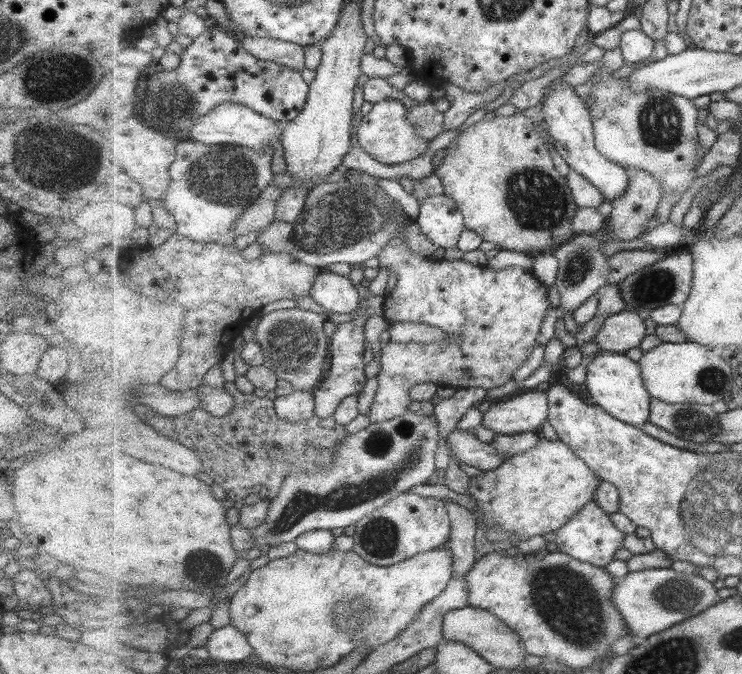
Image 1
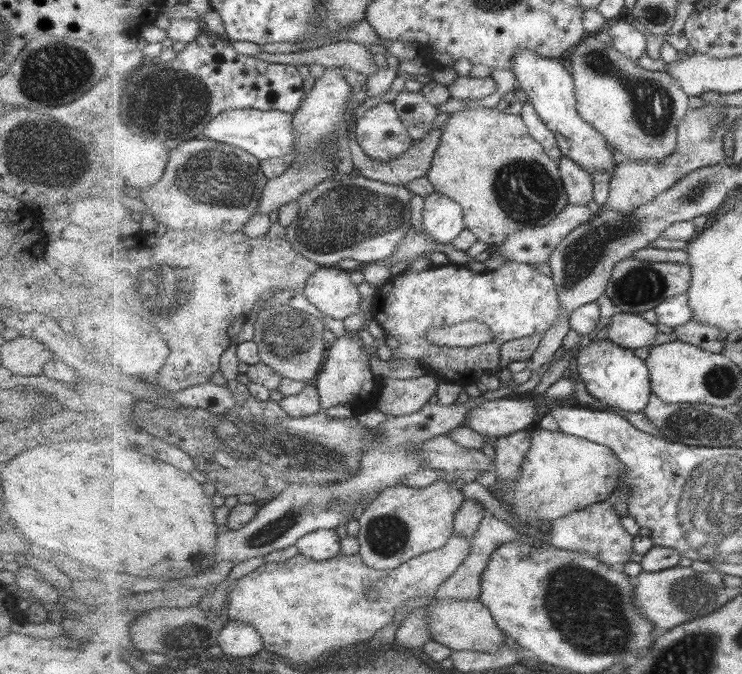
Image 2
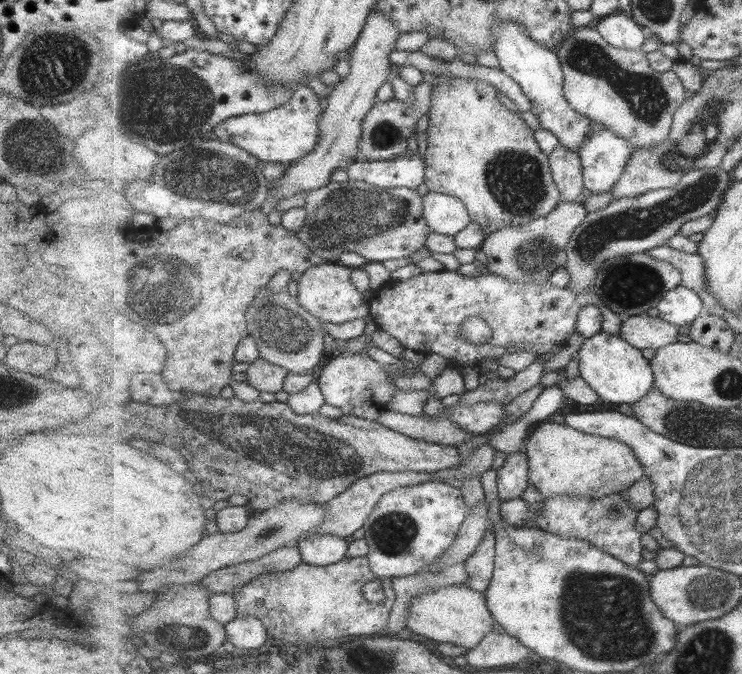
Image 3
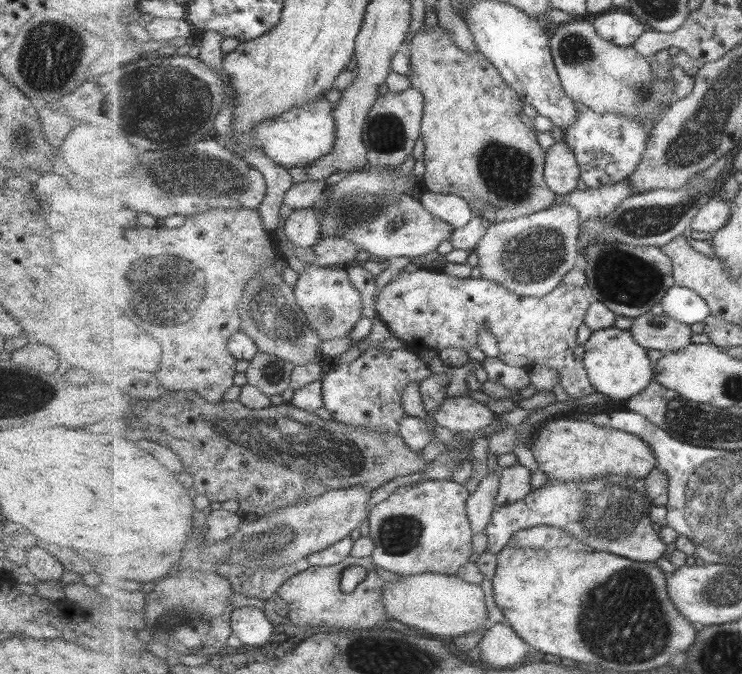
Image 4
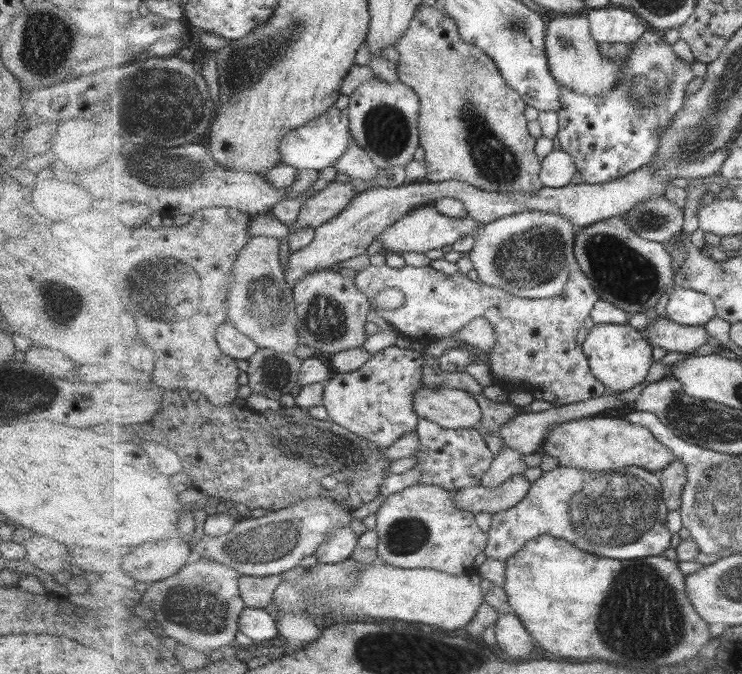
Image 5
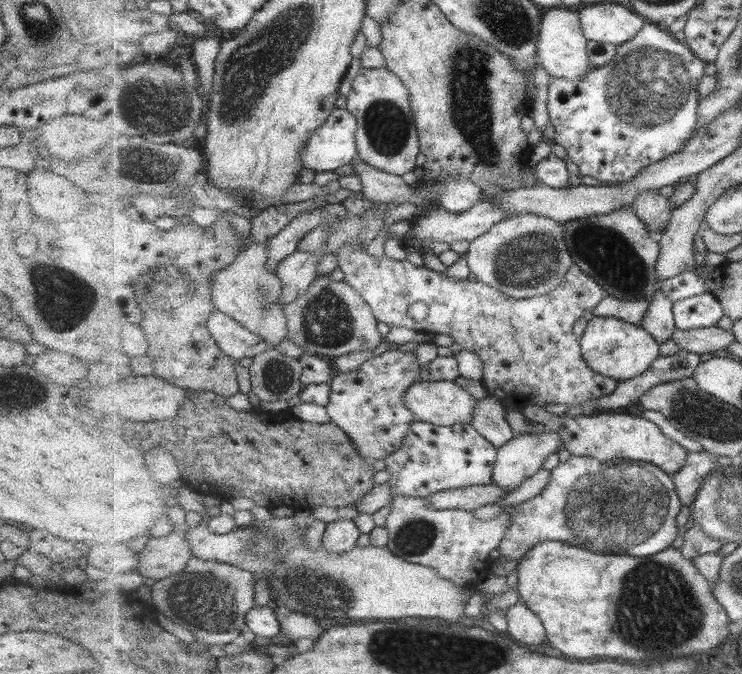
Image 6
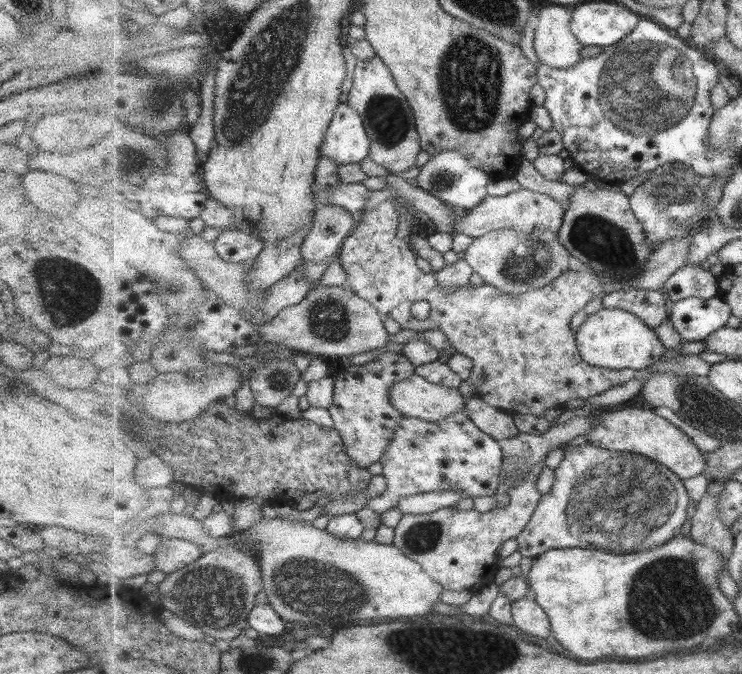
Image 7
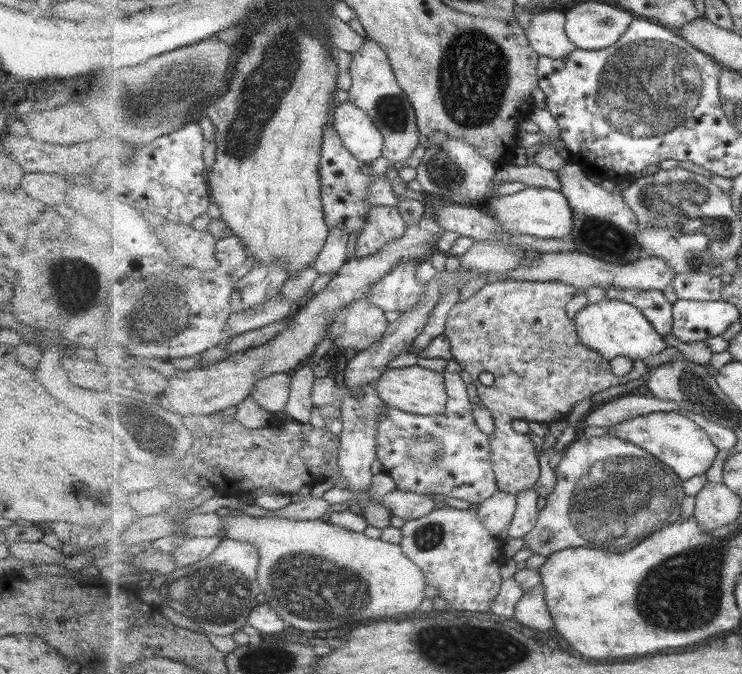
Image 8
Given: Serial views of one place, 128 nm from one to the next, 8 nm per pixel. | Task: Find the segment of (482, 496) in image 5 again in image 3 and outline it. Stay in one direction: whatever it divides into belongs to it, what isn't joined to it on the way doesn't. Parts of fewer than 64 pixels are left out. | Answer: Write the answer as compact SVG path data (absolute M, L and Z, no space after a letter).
M519 449L508 455L505 464L498 470L499 498L505 501L520 498L529 486L530 464L525 451Z

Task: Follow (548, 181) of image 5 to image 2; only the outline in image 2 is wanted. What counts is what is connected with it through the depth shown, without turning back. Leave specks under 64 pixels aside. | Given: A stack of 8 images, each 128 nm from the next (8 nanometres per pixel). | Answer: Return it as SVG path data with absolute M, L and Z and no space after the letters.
M562 155L559 163L561 178L569 193L570 204L587 206L591 200L594 200L595 183L592 174L568 156Z

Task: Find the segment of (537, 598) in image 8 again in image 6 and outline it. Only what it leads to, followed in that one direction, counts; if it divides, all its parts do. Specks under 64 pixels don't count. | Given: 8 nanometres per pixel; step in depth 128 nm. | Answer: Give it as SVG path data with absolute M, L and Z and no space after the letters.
M522 601L507 610L508 633L517 642L527 646L537 646L547 641L545 627L541 619Z

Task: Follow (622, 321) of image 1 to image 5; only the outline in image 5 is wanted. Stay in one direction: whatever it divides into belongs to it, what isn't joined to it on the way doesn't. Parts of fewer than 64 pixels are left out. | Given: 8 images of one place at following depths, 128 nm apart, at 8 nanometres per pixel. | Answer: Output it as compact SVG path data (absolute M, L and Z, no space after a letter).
M667 316L655 319L643 333L653 347L685 355L697 350L703 344L708 344L707 340L710 337L703 326L679 324Z

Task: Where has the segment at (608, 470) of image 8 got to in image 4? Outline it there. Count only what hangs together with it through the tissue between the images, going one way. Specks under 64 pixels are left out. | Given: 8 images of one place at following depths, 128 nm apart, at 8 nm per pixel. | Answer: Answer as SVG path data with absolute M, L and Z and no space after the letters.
M605 474L588 483L546 482L517 503L497 506L486 528L487 552L499 554L512 536L526 528L545 525L561 529L588 544L593 550L614 553L637 562L655 563L667 550L659 538L658 524L649 518L654 504L647 496L645 480L633 476Z

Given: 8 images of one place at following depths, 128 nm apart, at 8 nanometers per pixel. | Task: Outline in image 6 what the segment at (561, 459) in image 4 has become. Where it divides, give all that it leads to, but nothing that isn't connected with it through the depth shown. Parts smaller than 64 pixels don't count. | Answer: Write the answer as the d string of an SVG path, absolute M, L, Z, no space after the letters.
M529 405L522 414L531 422L543 423L548 430L559 434L563 446L571 456L592 456L601 462L620 459L650 462L673 476L688 459L686 448L664 435L657 424L645 417L621 413L590 413L583 417L555 415L540 406Z

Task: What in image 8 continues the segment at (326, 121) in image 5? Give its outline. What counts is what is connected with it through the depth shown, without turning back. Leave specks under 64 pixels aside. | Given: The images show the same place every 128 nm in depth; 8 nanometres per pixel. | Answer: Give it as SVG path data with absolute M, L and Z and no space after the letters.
M349 102L334 112L334 127L343 144L364 164L377 160L385 147L383 135L367 112Z

